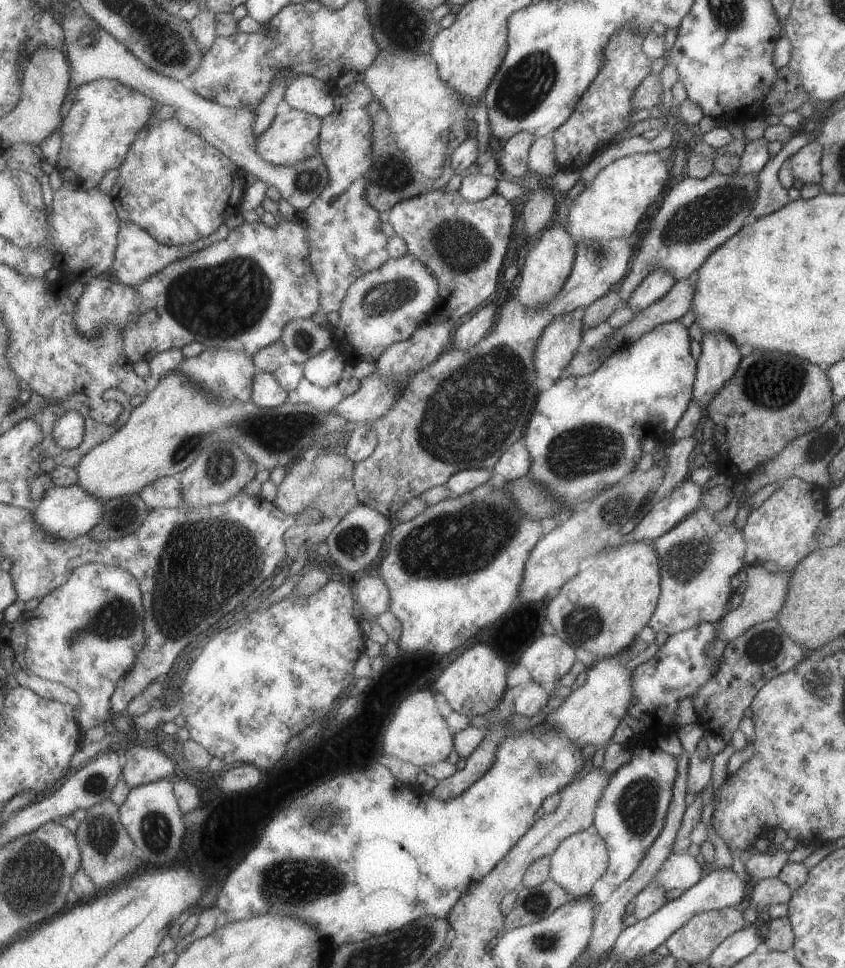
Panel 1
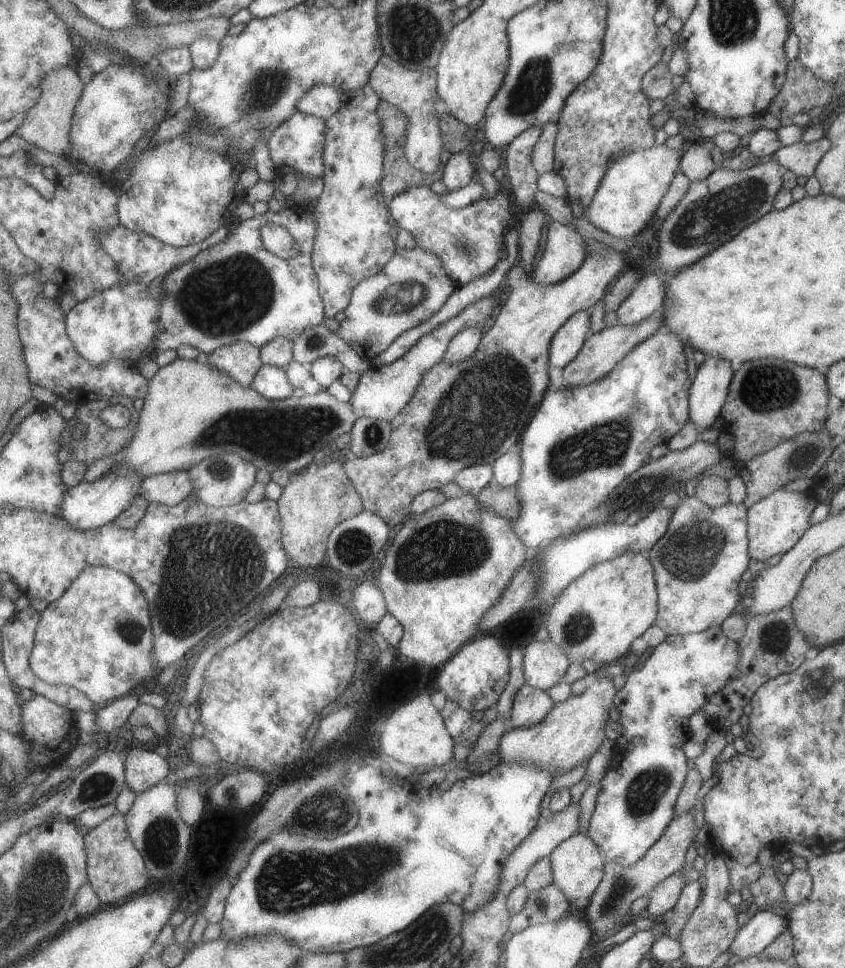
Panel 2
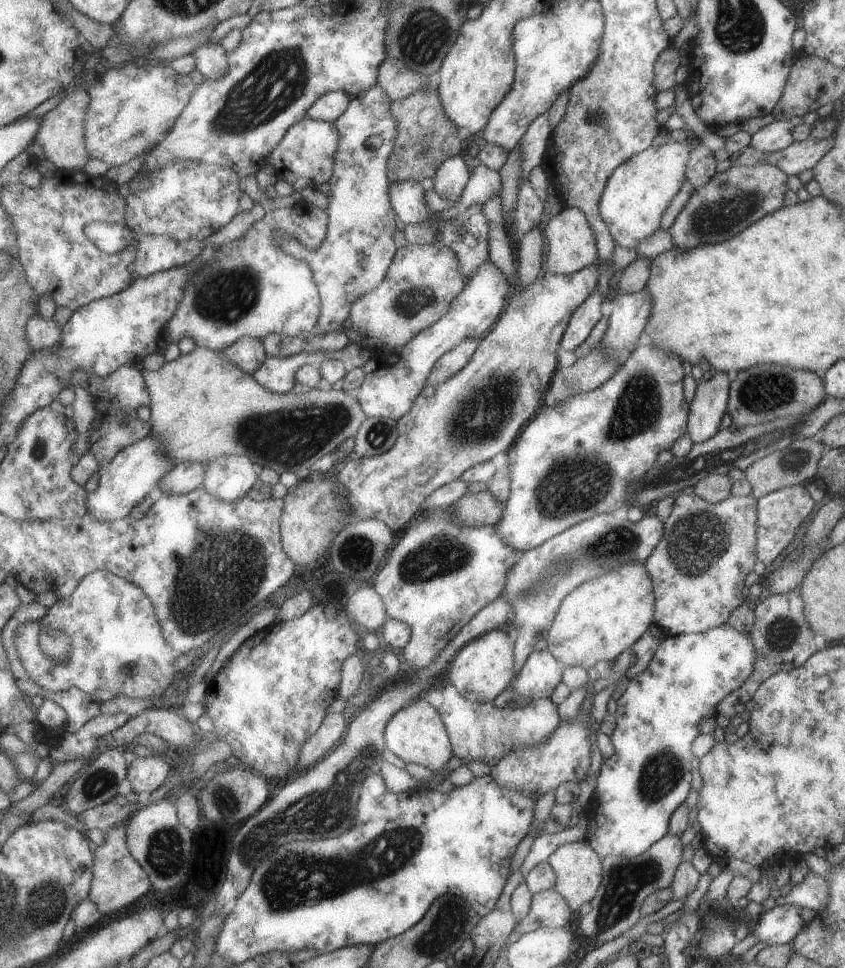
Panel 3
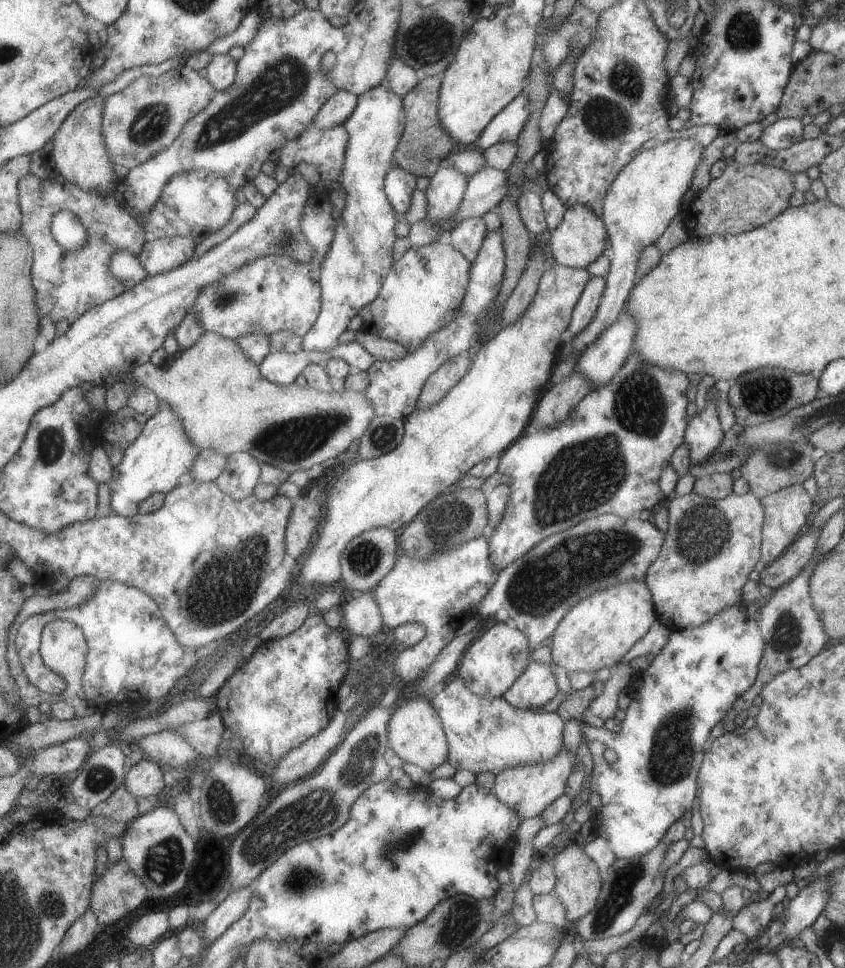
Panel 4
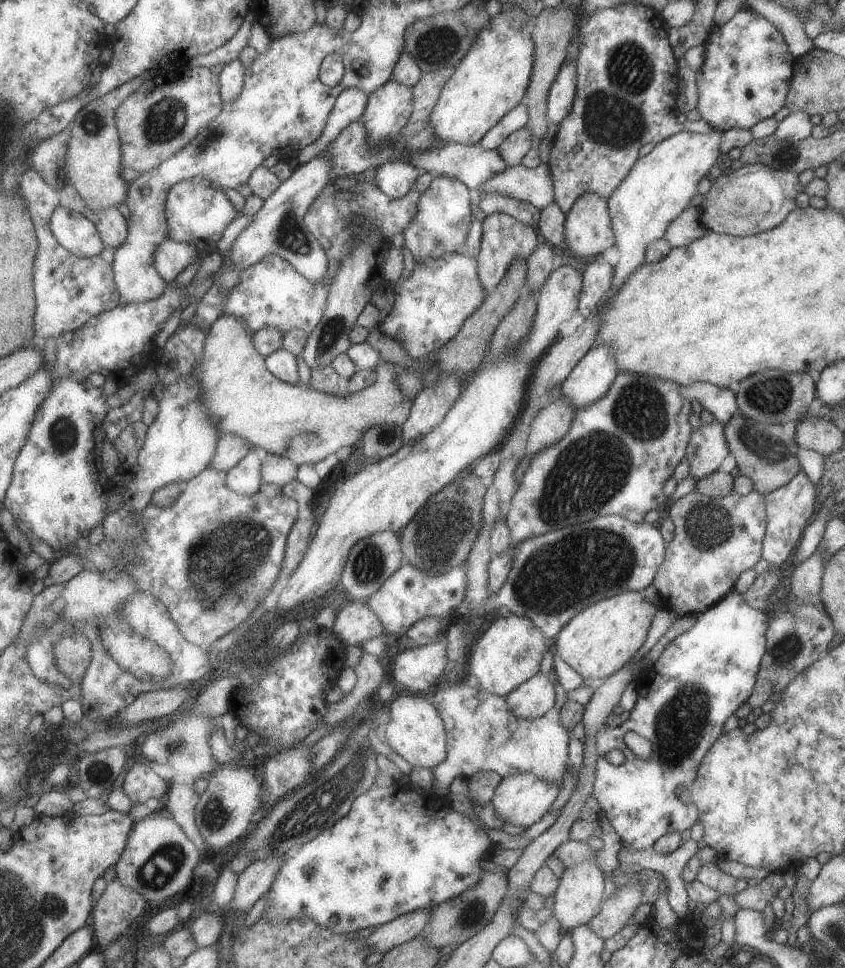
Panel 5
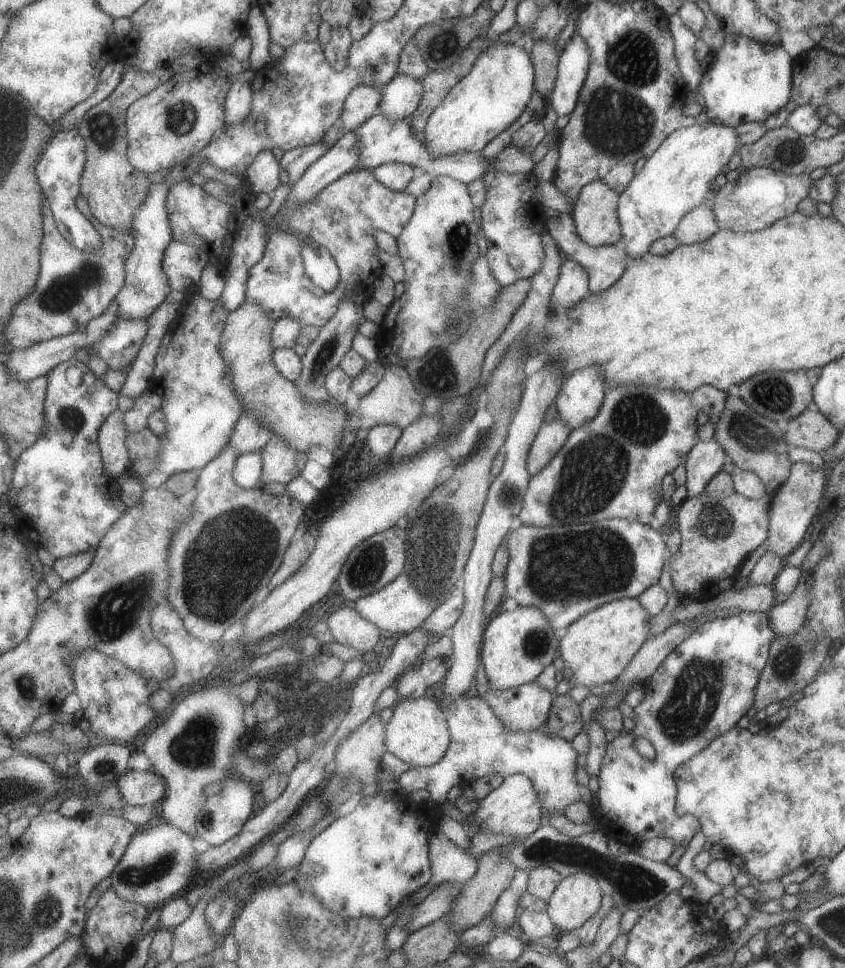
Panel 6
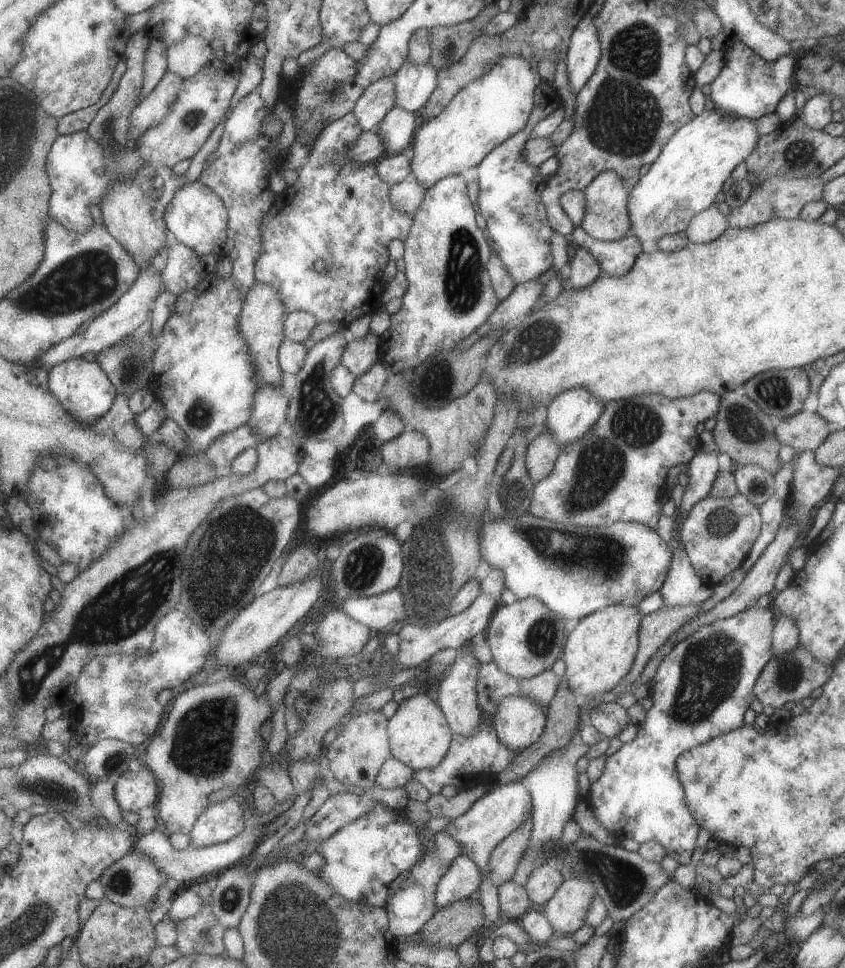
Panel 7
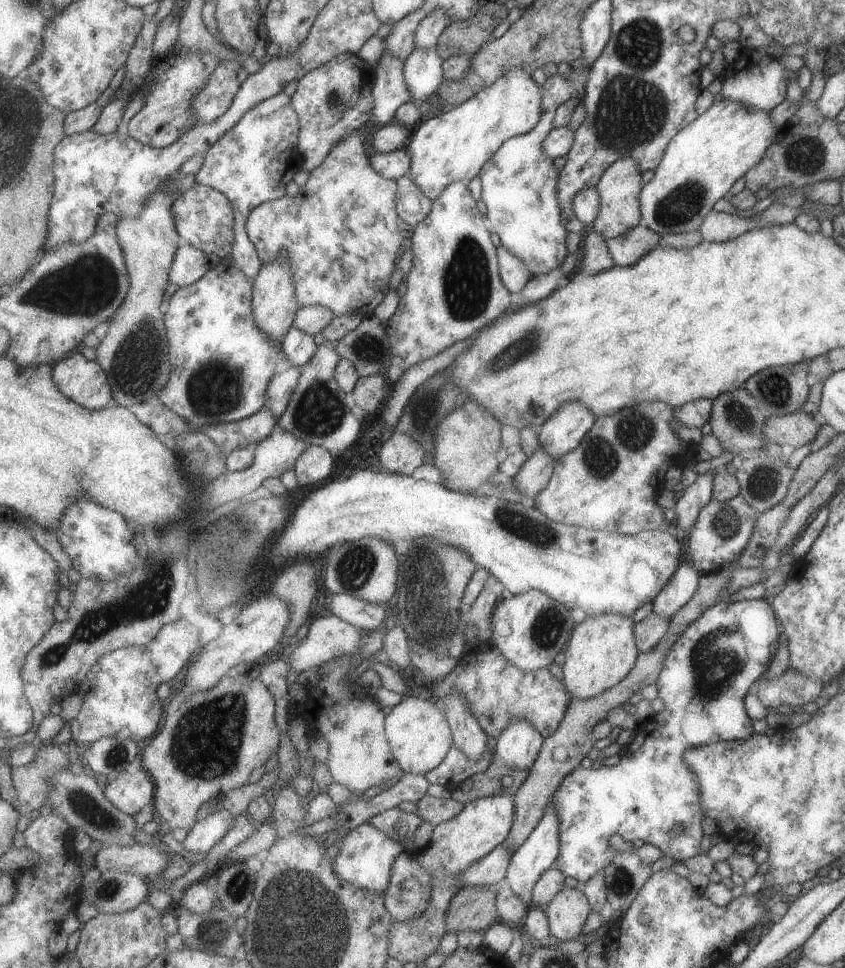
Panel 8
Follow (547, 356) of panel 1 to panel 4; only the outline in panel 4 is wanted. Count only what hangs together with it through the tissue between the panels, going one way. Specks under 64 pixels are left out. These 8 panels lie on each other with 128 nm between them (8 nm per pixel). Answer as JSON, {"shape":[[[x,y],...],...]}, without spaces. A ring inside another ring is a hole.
{"shape":[[[591,275],[579,295],[579,302],[574,310],[569,331],[572,340],[586,328],[593,318],[604,289],[604,278]]]}

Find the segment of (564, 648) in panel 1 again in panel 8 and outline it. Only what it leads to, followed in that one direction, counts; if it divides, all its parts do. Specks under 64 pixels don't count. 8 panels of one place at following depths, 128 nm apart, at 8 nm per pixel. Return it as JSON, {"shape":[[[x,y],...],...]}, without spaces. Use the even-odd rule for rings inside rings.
{"shape":[[[517,719],[494,744],[495,756],[513,770],[529,771],[538,762],[546,738],[525,719]]]}

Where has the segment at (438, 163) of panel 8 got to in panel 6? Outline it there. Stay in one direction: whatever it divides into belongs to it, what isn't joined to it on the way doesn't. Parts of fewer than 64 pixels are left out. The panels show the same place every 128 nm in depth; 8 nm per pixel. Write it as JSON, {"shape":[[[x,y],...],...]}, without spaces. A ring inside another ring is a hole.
{"shape":[[[493,44],[480,56],[473,70],[447,95],[443,104],[435,109],[426,129],[421,136],[434,157],[457,155],[458,152],[480,153],[496,136],[505,132],[512,124],[521,119],[530,106],[536,93],[536,70],[532,53],[525,50],[522,44]]]}

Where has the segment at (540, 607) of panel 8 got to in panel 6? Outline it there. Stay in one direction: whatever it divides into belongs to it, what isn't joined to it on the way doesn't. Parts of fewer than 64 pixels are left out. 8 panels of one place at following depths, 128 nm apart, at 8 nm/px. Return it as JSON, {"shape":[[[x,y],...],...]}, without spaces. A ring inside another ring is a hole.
{"shape":[[[518,605],[513,611],[502,611],[487,623],[482,665],[495,689],[507,690],[535,683],[559,656],[560,638],[557,638],[548,616],[536,606]]]}

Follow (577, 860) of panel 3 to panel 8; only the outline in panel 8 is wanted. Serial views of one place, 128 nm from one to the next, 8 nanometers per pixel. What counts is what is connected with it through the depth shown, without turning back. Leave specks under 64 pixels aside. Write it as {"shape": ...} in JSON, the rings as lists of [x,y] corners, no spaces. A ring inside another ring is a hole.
{"shape":[[[581,887],[564,888],[545,911],[557,942],[580,939],[585,918],[590,914],[586,895]]]}

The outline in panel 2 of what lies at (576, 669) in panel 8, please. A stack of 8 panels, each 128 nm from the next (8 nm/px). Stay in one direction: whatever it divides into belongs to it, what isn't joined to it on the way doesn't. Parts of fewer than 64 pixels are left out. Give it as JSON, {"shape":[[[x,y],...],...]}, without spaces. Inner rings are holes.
{"shape":[[[623,553],[613,560],[592,565],[589,570],[574,580],[550,608],[546,628],[550,632],[551,640],[567,653],[573,663],[580,664],[583,660],[593,660],[598,665],[608,664],[625,654],[631,641],[641,636],[651,624],[654,624],[657,593],[654,570],[649,559],[641,553]]]}

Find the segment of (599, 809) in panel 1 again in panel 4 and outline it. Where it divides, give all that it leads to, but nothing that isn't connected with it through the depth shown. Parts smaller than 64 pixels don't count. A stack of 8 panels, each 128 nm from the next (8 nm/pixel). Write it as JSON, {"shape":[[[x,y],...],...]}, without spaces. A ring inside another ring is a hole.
{"shape":[[[741,600],[735,601],[733,604],[730,604],[729,606],[726,606],[723,608],[723,610],[720,610],[719,612],[716,612],[709,620],[704,620],[701,624],[695,625],[695,626],[690,626],[690,627],[685,627],[682,629],[676,629],[676,630],[671,630],[669,638],[667,639],[667,642],[661,647],[661,650],[657,652],[657,654],[653,657],[651,663],[649,664],[648,668],[642,671],[634,672],[633,676],[629,680],[626,681],[627,685],[625,686],[624,690],[628,697],[630,698],[629,705],[627,706],[626,710],[624,710],[624,718],[620,722],[620,729],[618,733],[612,733],[609,732],[609,730],[605,728],[597,728],[597,727],[590,727],[587,723],[584,723],[582,720],[580,721],[580,734],[583,737],[583,740],[585,740],[587,748],[592,756],[592,775],[591,779],[589,782],[589,790],[592,792],[595,792],[597,796],[599,796],[600,801],[601,801],[601,812],[597,814],[597,819],[600,821],[598,823],[598,834],[597,835],[605,835],[607,837],[607,840],[609,841],[611,850],[613,851],[613,854],[616,856],[617,859],[628,859],[631,857],[639,856],[639,855],[644,855],[646,852],[649,852],[651,849],[654,849],[657,846],[657,843],[660,842],[661,837],[665,834],[665,831],[671,824],[673,824],[676,820],[681,819],[681,816],[683,816],[683,813],[685,810],[691,809],[691,806],[693,806],[693,802],[695,802],[695,796],[697,796],[696,793],[696,774],[697,771],[699,770],[699,767],[701,766],[702,763],[702,758],[704,755],[704,752],[701,748],[703,748],[703,742],[707,740],[707,736],[709,736],[709,731],[717,722],[722,720],[723,716],[725,716],[725,712],[729,710],[729,708],[733,707],[733,703],[735,702],[735,699],[739,696],[742,695],[752,684],[753,681],[755,680],[757,671],[758,671],[758,664],[762,655],[762,648],[763,648],[764,642],[760,633],[760,630],[758,629],[758,620],[757,617],[751,618],[747,616],[747,614],[744,611],[744,608],[741,605]],[[605,748],[610,748],[617,754],[618,760],[615,763],[608,764],[604,759],[601,753]]]}

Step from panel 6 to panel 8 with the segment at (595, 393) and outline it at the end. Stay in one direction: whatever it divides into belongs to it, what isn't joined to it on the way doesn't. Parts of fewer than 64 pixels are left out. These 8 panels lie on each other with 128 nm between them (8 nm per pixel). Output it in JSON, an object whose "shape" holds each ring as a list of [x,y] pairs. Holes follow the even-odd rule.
{"shape":[[[565,402],[551,419],[538,429],[540,448],[555,461],[579,447],[583,436],[591,429],[595,416],[583,402]]]}

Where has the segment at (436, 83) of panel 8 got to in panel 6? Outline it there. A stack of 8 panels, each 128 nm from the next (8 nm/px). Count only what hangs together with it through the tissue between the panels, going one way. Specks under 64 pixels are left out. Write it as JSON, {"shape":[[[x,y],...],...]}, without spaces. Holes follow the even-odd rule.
{"shape":[[[400,72],[381,90],[383,93],[382,112],[392,121],[411,118],[422,103],[425,88],[422,80]]]}

